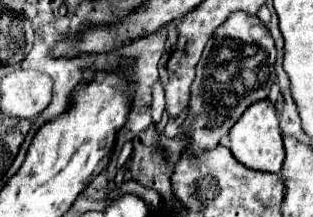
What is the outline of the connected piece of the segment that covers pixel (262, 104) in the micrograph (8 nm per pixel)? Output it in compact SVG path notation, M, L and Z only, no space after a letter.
M257 101L257 103L249 105L247 111L239 117L239 121L231 127L229 139L231 139L229 149L241 165L245 165L253 171L263 171L263 173L281 171L283 159L285 159L285 149L283 149L283 137L281 137L281 129L279 129L279 117L277 117L277 111L271 101Z

